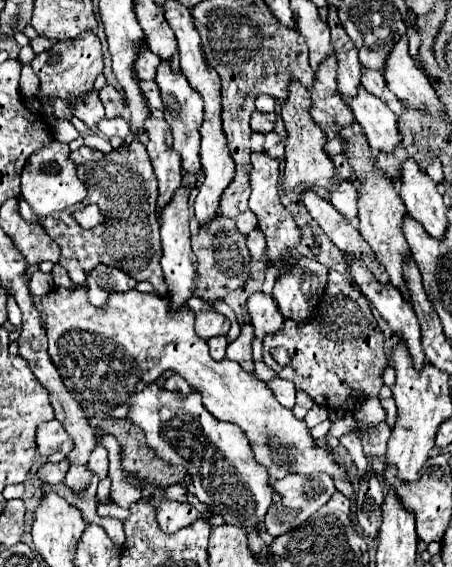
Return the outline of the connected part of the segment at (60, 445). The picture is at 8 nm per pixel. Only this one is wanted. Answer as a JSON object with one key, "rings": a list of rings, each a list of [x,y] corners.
{"rings":[[[50,420],[50,422],[44,422],[38,426],[36,444],[38,444],[38,452],[42,456],[50,456],[54,452],[68,454],[68,450],[72,450],[72,446],[74,446],[72,438],[64,432],[60,422],[56,422],[56,420]]]}

